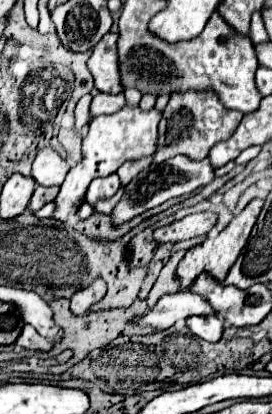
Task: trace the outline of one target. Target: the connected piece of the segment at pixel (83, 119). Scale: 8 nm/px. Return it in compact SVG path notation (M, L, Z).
M83 95L75 107L75 131L79 131L83 125L87 125L91 121L91 113L89 113L89 105L91 105L91 95Z

